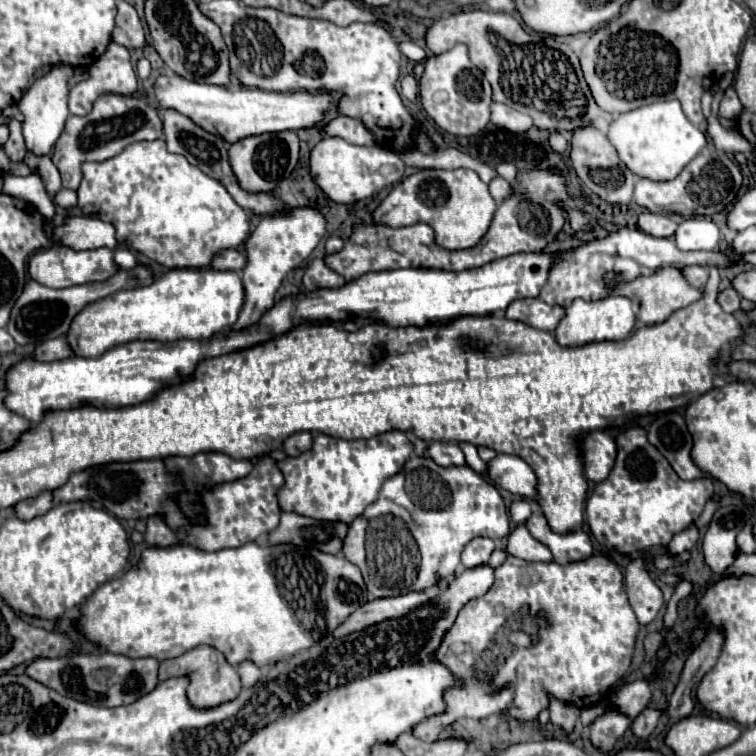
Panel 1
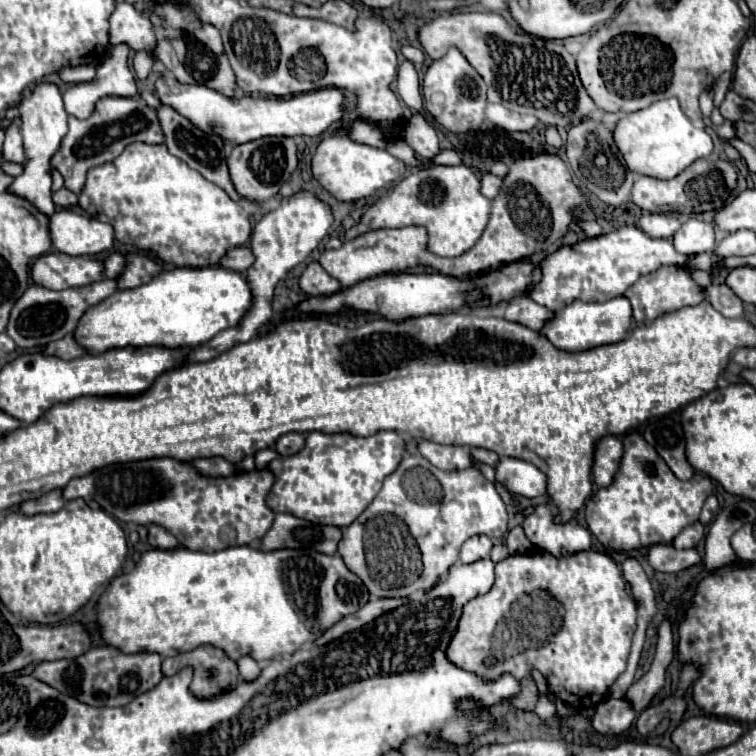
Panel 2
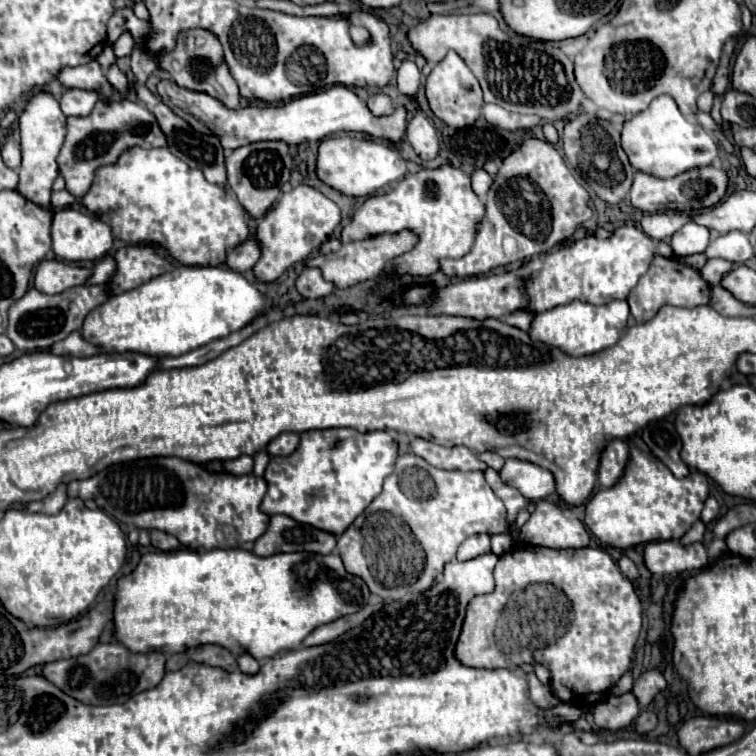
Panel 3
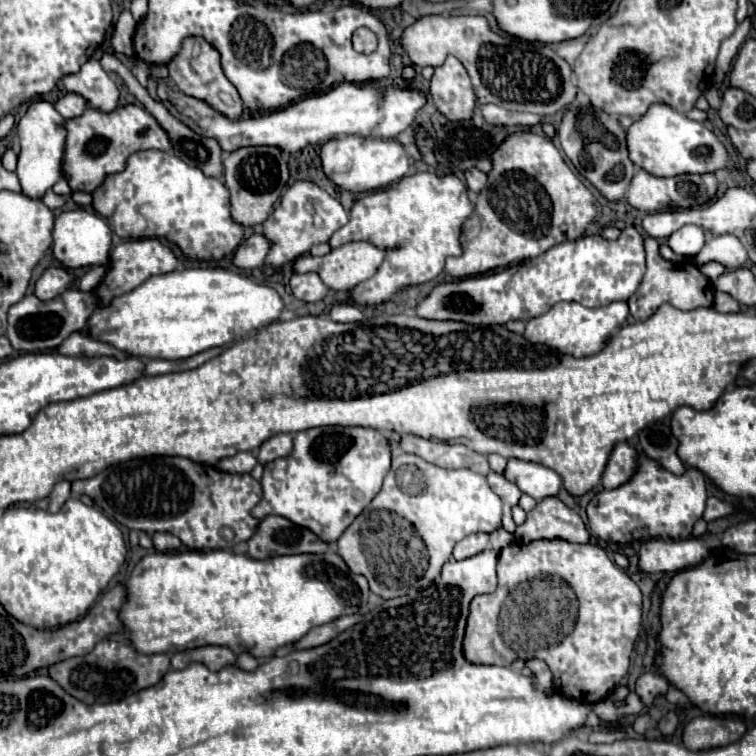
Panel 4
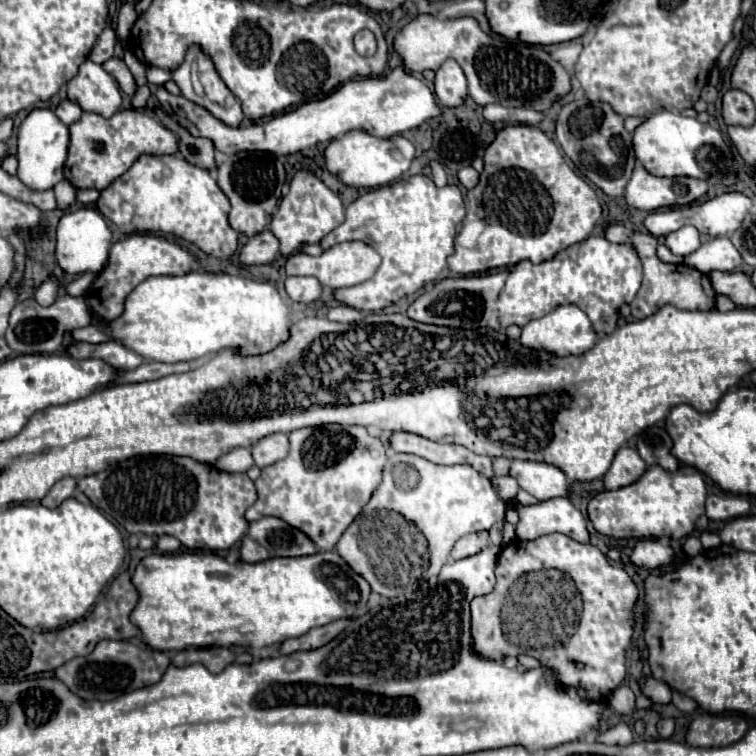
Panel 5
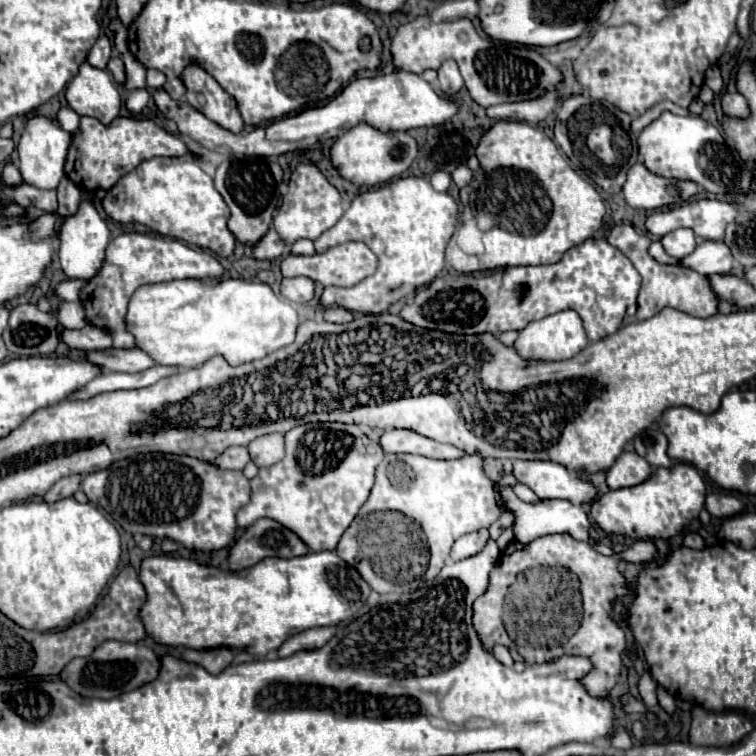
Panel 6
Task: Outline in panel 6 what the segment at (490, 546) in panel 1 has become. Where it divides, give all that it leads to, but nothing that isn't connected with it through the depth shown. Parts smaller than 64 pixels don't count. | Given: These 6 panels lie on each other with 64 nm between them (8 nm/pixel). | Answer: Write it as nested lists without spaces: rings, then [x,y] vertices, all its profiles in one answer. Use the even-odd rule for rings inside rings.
[[[484,528],[458,538],[452,546],[452,554],[450,554],[452,560],[458,562],[458,560],[466,560],[466,558],[478,554],[484,548],[486,540],[488,540],[488,530],[484,530]]]

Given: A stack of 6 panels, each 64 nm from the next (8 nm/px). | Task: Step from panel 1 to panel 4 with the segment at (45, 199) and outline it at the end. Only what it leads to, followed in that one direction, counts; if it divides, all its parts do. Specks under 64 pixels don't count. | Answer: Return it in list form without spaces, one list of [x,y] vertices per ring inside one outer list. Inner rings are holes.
[[[38,100],[30,104],[24,118],[18,122],[18,140],[20,140],[20,156],[18,156],[18,178],[22,184],[22,192],[30,198],[40,198],[46,190],[50,190],[62,178],[62,158],[66,144],[66,120],[56,112],[50,102]]]

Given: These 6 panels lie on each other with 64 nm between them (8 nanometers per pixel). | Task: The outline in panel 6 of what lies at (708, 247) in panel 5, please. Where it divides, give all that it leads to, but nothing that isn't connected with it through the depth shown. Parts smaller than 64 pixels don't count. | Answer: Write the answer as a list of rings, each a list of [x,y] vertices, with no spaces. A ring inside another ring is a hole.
[[[704,240],[702,244],[696,246],[692,254],[682,258],[680,264],[704,276],[712,276],[712,274],[728,274],[734,264],[734,258],[730,254],[730,248],[724,242]]]

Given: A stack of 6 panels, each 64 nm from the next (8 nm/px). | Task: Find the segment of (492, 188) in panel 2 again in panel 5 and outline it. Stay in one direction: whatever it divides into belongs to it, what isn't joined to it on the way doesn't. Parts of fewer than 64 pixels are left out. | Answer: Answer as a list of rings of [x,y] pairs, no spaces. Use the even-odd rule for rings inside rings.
[[[464,166],[458,170],[458,180],[464,188],[474,188],[478,182],[478,172],[472,166]]]

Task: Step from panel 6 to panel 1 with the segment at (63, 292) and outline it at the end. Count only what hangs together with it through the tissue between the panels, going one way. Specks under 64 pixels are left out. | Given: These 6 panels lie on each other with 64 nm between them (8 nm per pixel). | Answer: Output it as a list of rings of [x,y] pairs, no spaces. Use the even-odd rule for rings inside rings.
[[[120,248],[120,250],[114,252],[114,262],[120,270],[132,270],[136,266],[136,256],[130,250]]]

